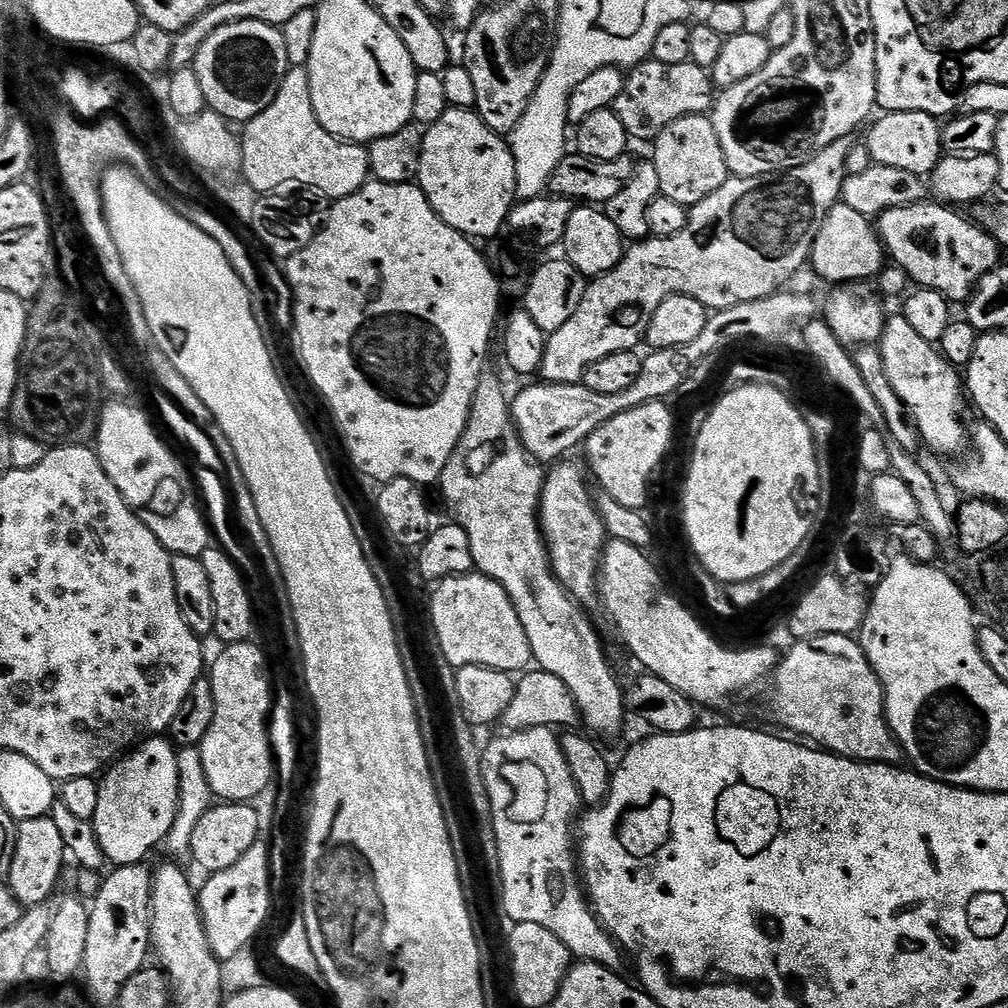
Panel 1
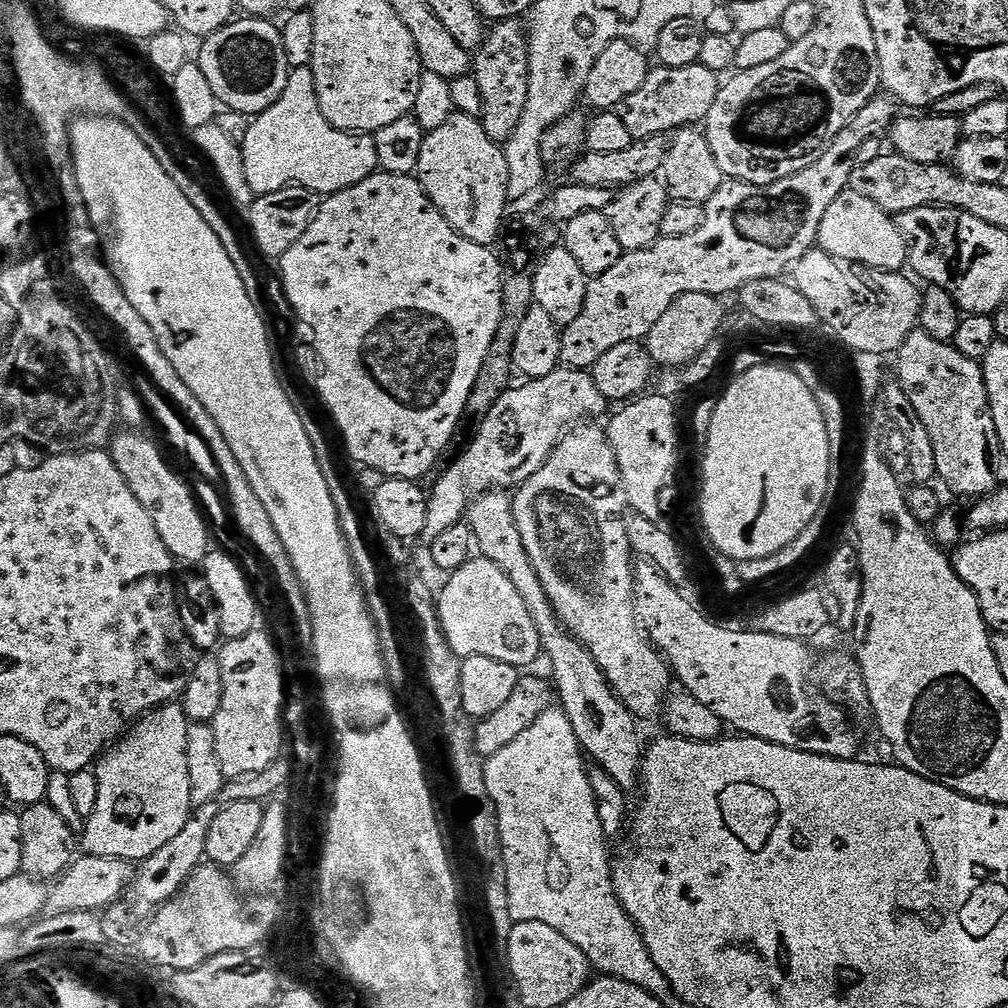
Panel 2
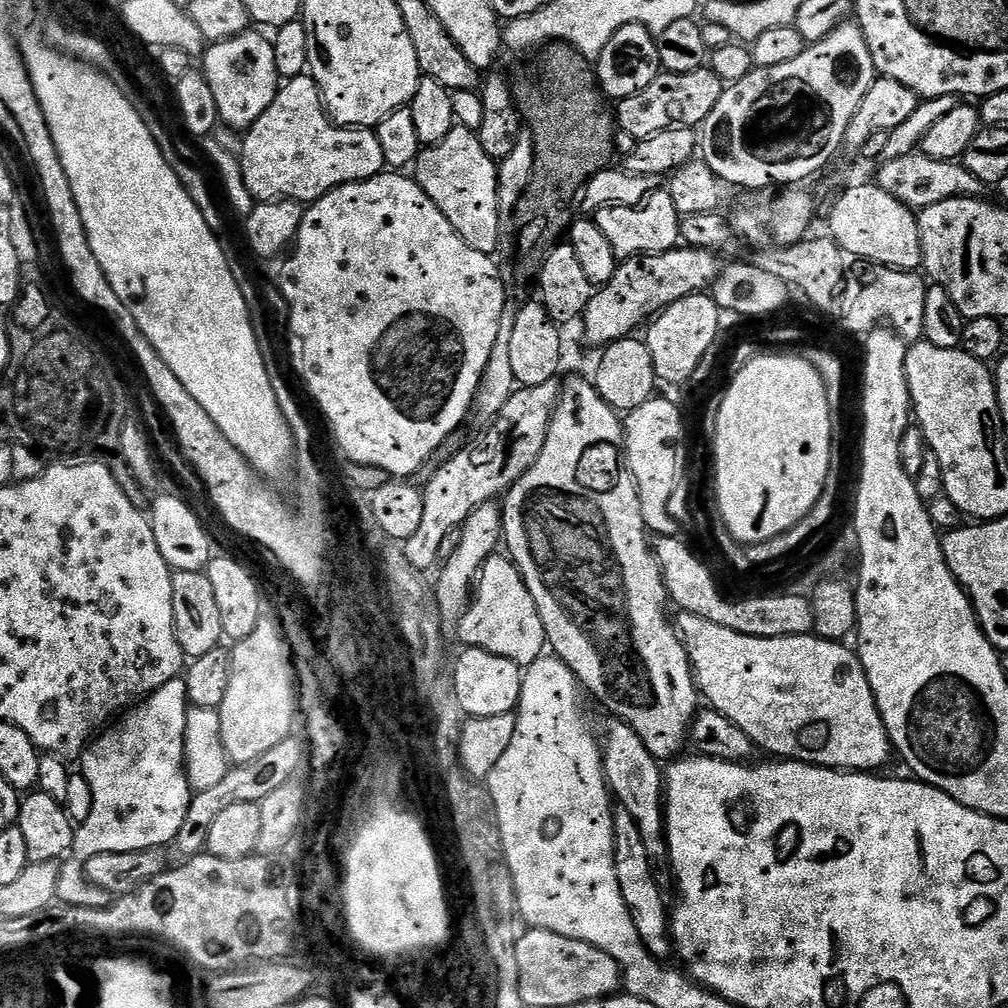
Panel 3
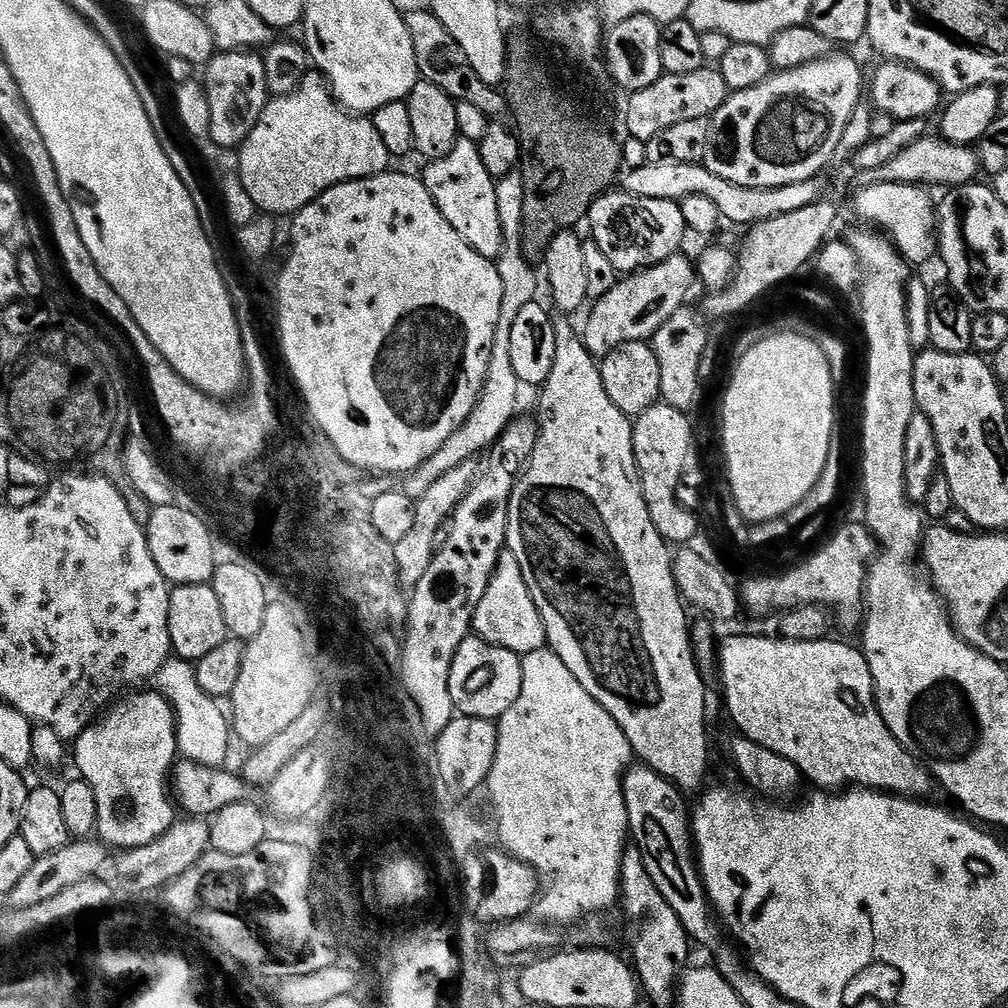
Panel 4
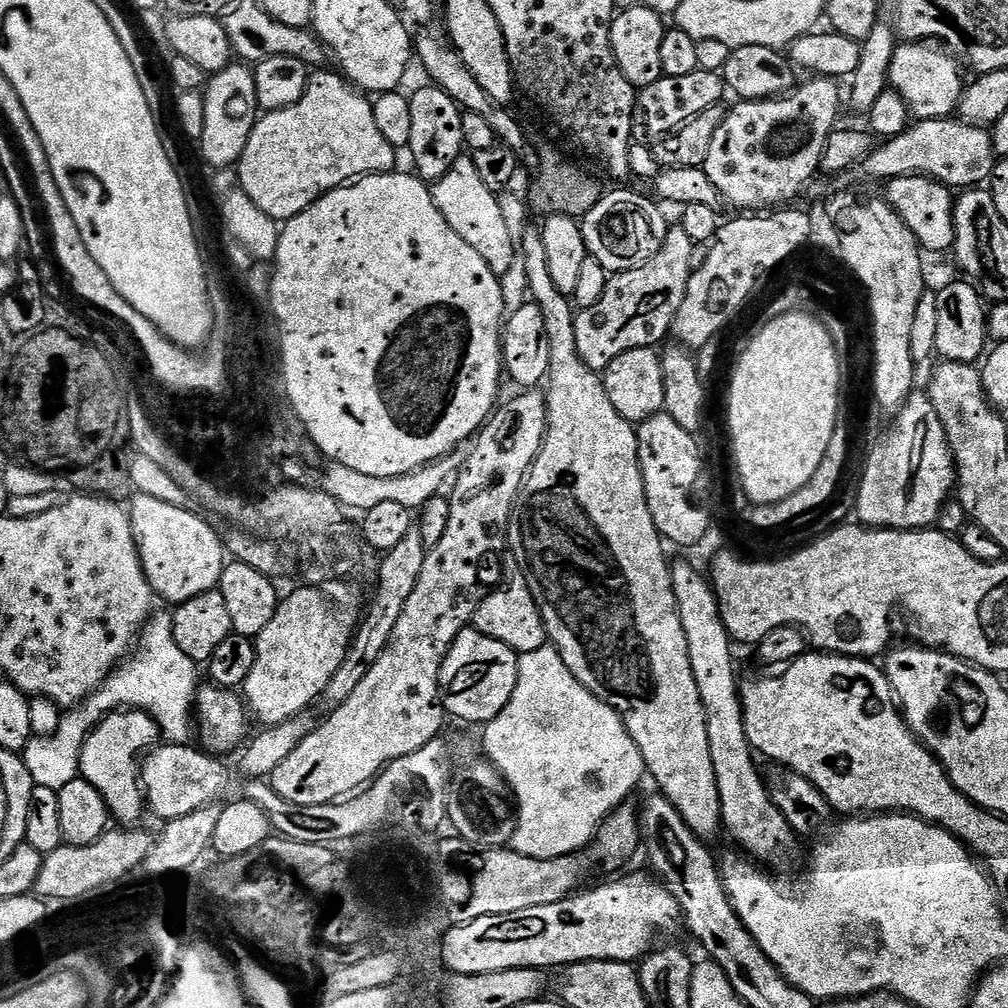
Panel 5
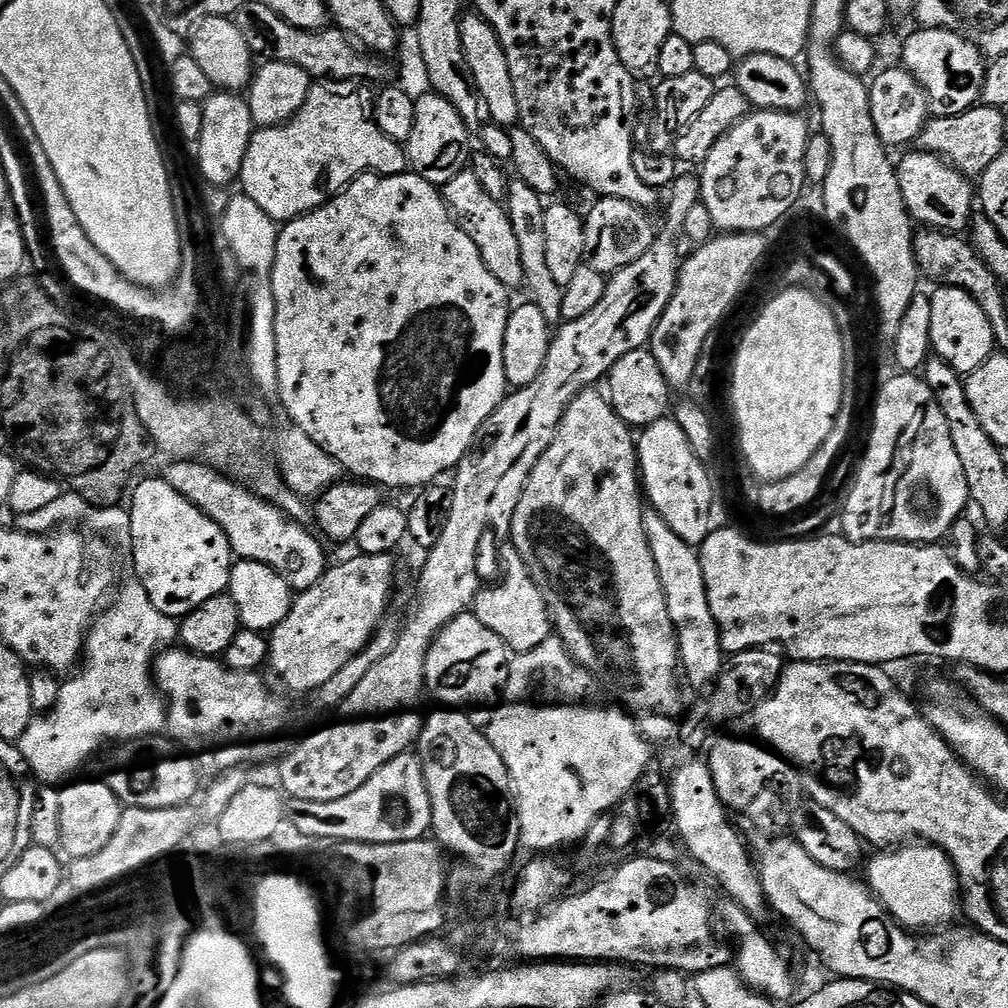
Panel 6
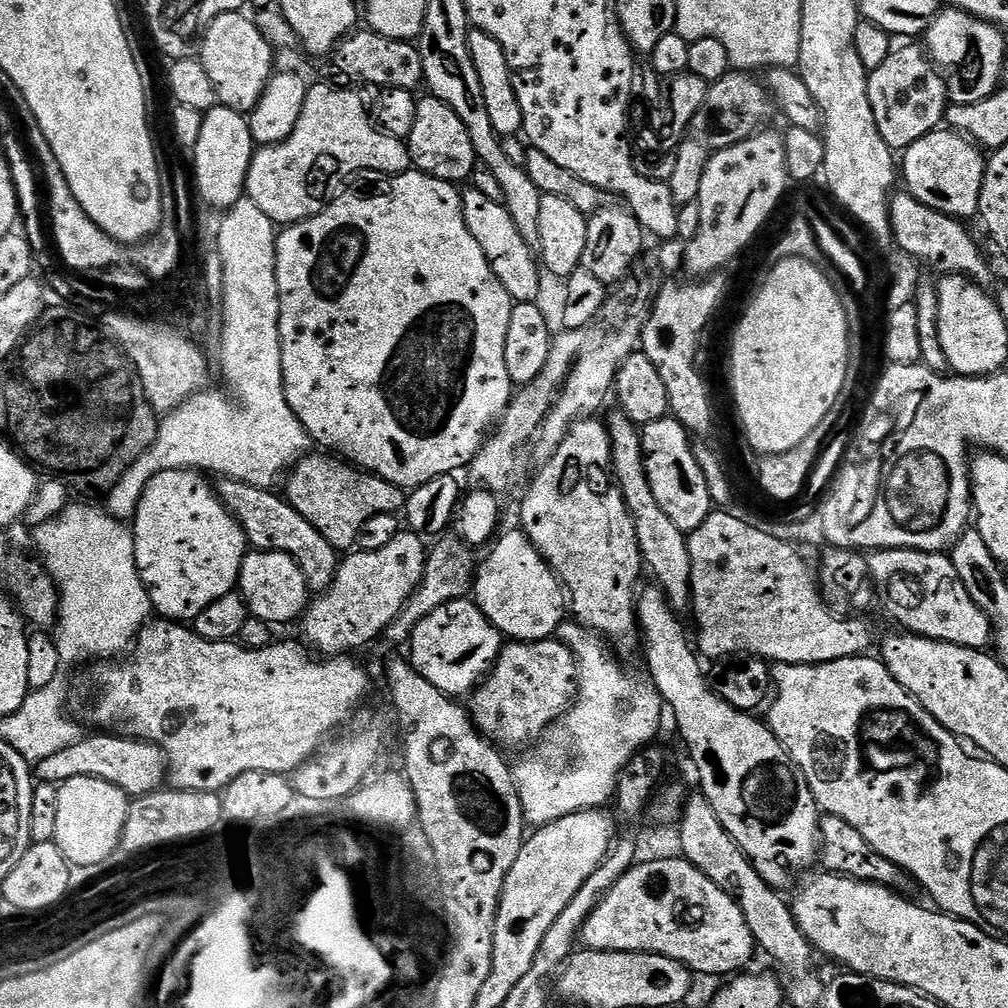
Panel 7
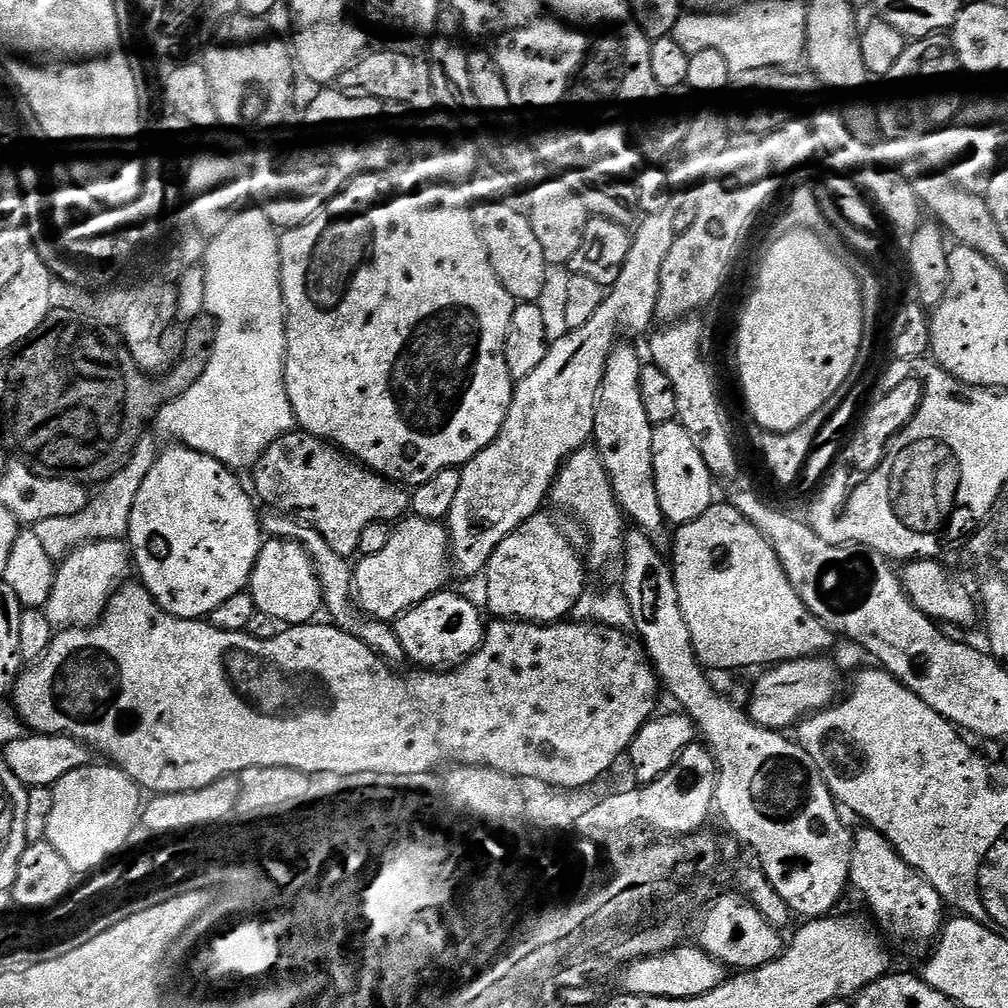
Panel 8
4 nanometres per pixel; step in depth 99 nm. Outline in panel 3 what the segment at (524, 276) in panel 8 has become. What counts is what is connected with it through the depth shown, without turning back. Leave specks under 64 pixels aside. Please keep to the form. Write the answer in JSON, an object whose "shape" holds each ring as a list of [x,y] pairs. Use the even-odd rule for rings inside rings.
{"shape":[[[453,126],[442,142],[425,147],[414,165],[416,183],[431,198],[434,206],[446,214],[450,226],[454,226],[456,233],[474,246],[474,250],[489,254],[495,253],[500,244],[502,205],[498,198],[497,167],[497,161],[482,150],[479,135],[459,126]]]}

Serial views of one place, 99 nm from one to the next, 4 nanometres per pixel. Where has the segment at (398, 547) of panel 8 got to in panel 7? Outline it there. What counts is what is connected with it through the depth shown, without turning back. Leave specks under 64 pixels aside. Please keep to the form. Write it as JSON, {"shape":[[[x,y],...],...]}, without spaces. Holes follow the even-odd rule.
{"shape":[[[401,530],[397,536],[390,538],[390,542],[386,542],[386,546],[382,546],[382,550],[356,550],[345,555],[339,561],[331,586],[309,603],[302,617],[303,639],[307,647],[321,657],[331,658],[352,654],[355,648],[364,648],[371,640],[379,641],[386,626],[398,618],[404,604],[422,582],[428,561],[424,544],[425,541],[415,532]]]}

